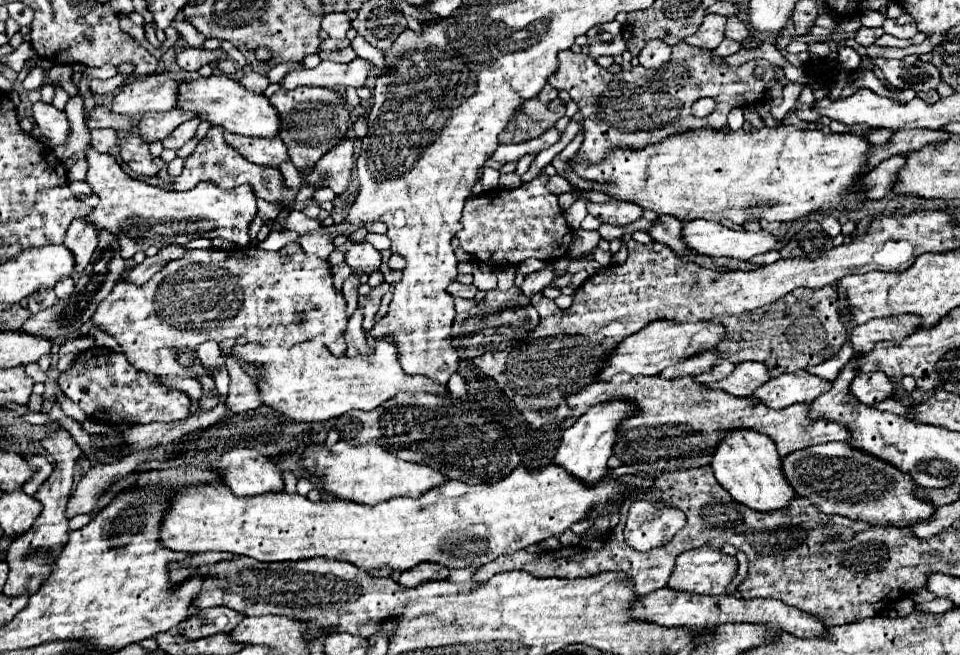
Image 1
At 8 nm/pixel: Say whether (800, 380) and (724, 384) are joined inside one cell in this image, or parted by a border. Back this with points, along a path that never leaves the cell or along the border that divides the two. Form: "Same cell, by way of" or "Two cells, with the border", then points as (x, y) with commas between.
Two cells, with the border (750, 397), (756, 390), (758, 390), (758, 388), (761, 385), (763, 385), (763, 383), (767, 383), (767, 381), (769, 381), (769, 379), (772, 378)

